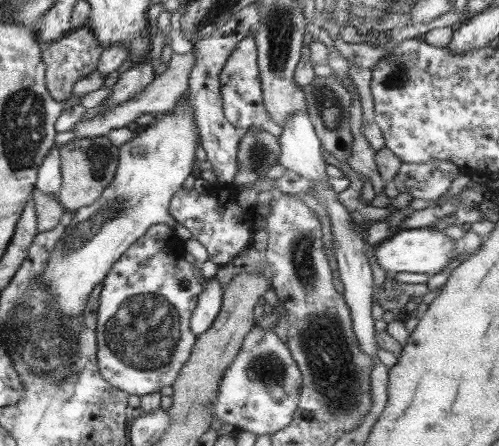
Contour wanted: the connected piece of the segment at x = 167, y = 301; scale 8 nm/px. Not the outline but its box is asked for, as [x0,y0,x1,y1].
[95,223,206,395]

